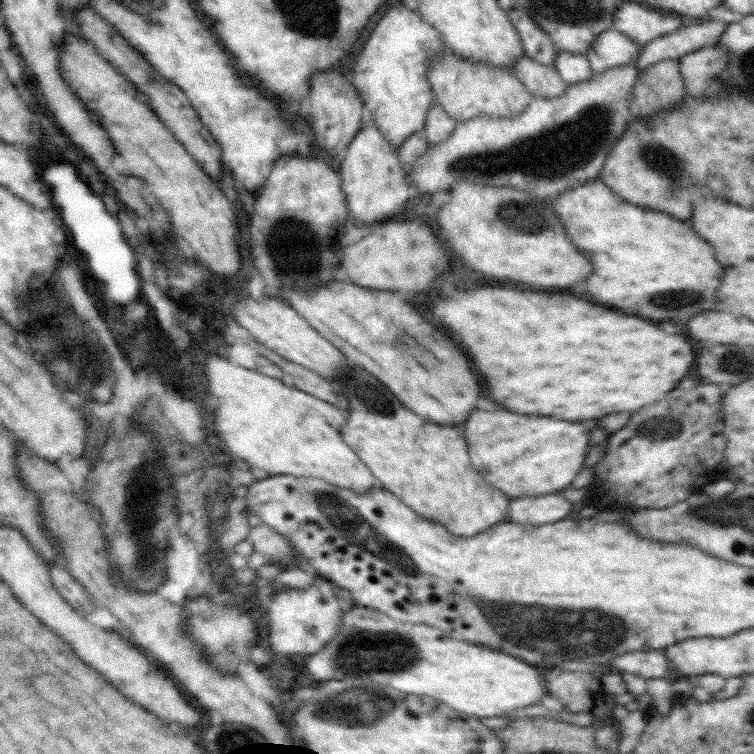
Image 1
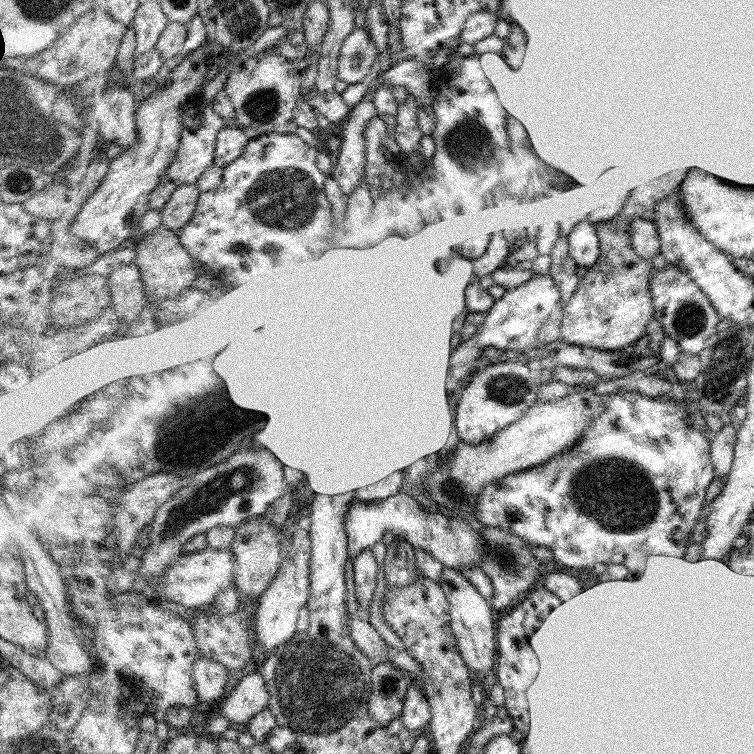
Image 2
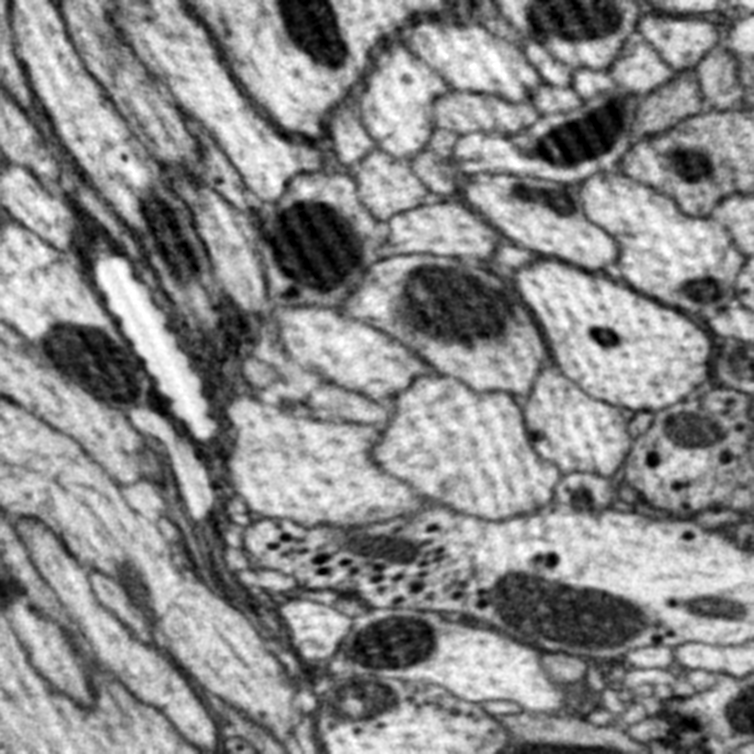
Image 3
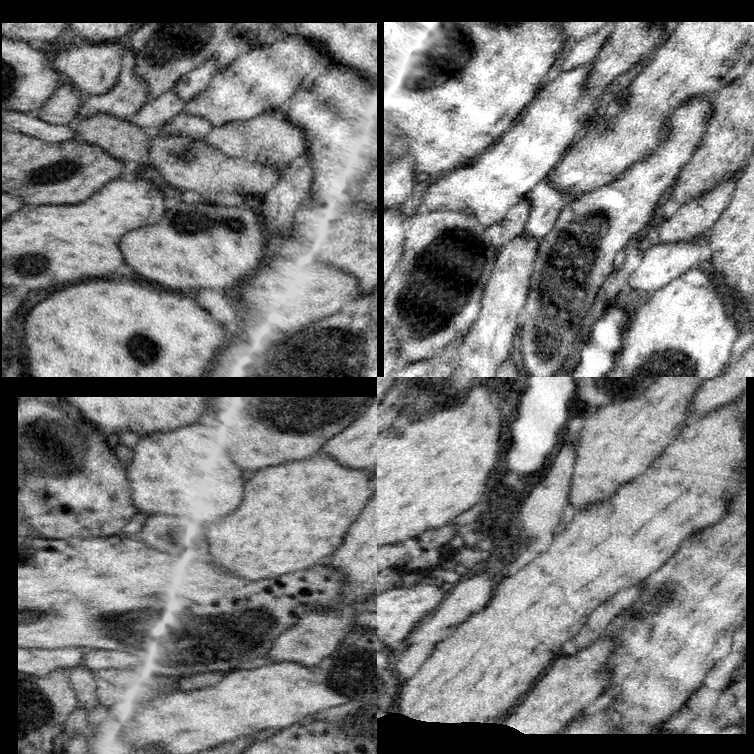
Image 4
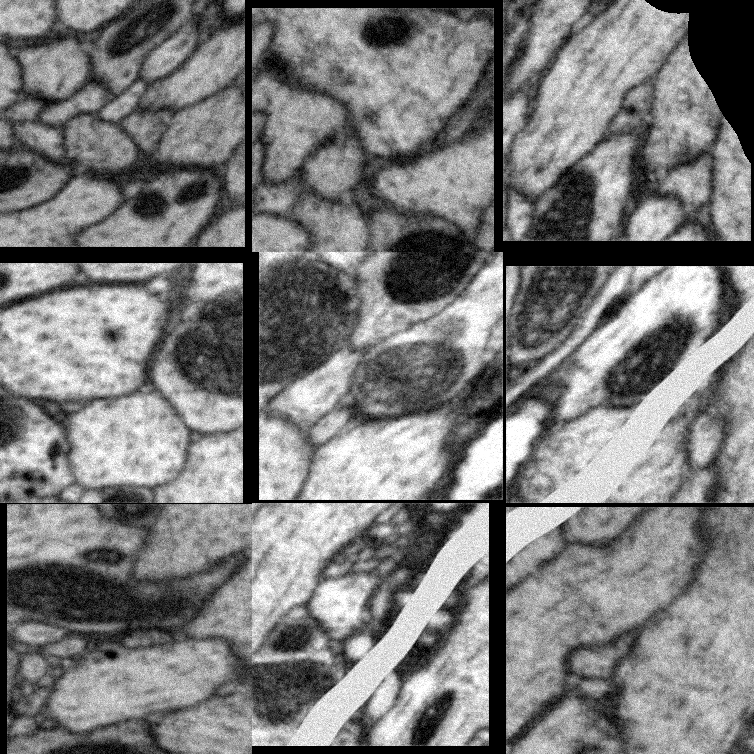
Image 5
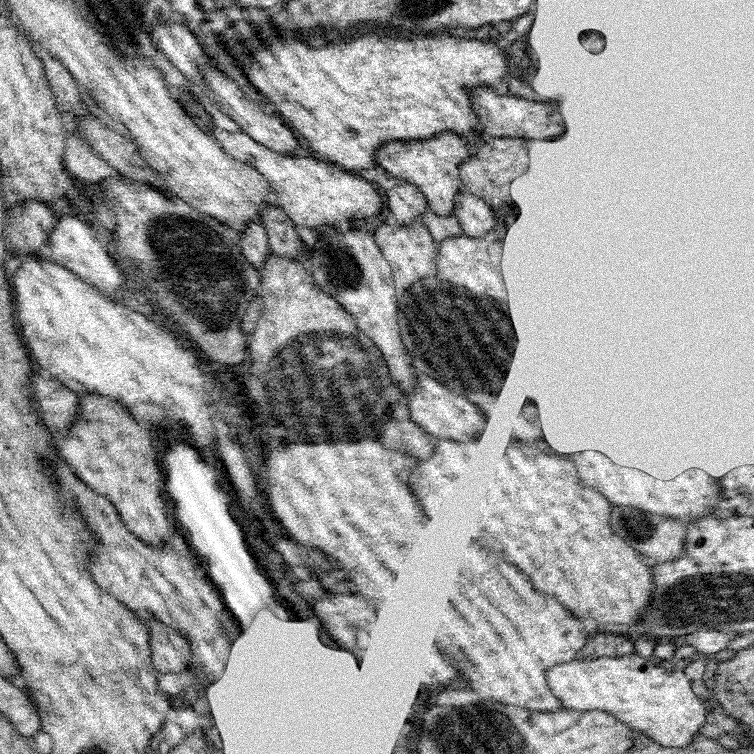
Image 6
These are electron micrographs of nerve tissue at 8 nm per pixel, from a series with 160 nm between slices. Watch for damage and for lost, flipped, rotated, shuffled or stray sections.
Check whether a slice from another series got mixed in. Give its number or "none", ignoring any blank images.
2

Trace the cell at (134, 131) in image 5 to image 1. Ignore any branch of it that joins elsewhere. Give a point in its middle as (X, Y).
(540, 80)

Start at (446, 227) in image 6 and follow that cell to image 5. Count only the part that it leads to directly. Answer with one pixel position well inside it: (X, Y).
(268, 198)

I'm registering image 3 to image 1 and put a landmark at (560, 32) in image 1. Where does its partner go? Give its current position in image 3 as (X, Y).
(559, 41)

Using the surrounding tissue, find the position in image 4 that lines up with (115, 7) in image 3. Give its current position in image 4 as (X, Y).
(633, 73)

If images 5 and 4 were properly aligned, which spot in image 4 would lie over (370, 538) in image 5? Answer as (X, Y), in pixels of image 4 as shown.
(405, 555)

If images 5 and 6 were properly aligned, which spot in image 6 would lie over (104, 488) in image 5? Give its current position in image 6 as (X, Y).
(644, 505)

